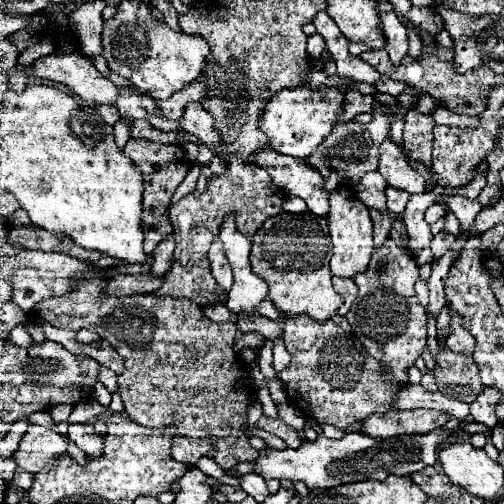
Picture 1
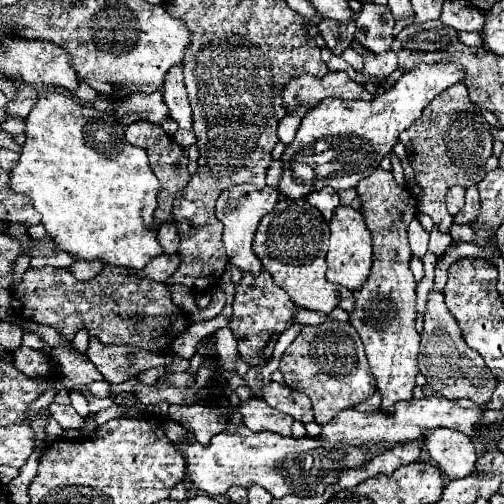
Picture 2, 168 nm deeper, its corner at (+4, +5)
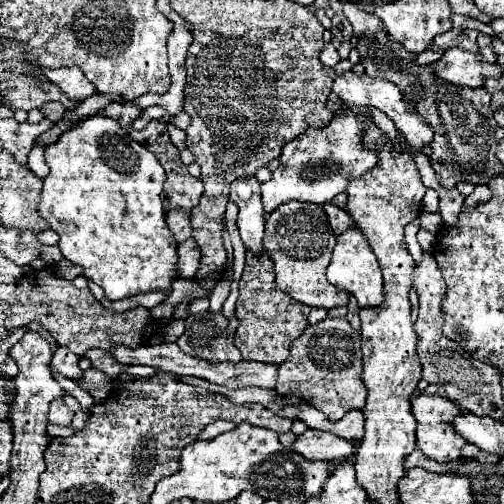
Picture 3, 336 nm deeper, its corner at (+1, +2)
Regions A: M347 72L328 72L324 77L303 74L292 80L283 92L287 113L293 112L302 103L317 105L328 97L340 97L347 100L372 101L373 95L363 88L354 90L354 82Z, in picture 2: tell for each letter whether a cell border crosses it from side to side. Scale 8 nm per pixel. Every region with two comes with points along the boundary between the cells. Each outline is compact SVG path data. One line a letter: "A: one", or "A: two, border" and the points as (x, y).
A: one

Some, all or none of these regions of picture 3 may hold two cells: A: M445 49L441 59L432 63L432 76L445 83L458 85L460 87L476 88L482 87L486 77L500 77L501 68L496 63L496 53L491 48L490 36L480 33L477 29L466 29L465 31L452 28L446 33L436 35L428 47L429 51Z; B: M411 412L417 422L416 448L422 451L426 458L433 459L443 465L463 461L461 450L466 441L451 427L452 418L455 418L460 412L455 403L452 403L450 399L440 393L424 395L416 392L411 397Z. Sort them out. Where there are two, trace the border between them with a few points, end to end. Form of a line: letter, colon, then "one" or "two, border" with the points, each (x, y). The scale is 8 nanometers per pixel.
A: two, border (479, 32), (476, 37), (477, 51), (471, 52), (458, 47), (445, 49)
B: one

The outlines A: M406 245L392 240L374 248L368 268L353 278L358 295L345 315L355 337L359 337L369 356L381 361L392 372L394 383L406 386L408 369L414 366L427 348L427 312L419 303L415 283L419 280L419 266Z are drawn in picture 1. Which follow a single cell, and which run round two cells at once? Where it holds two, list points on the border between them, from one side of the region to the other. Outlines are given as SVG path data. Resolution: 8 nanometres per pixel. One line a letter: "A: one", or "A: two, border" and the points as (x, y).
A: one

